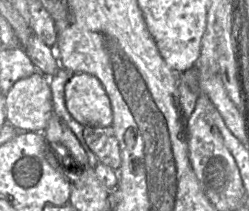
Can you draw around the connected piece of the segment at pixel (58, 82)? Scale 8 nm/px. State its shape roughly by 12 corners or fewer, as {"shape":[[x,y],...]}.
{"shape":[[61,66],[49,77],[53,113],[76,135],[89,166],[100,161],[84,139],[85,126],[66,107],[65,85],[72,74]]}

